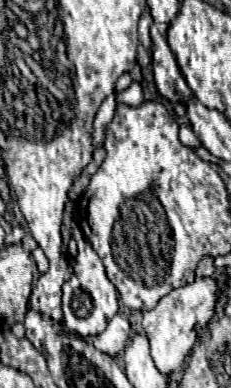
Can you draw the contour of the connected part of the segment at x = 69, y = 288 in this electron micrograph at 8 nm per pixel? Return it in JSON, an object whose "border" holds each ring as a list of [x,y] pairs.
{"border":[[[78,225],[73,227],[72,236],[77,242],[78,253],[75,257],[75,265],[73,265],[73,275],[63,285],[63,319],[65,319],[67,329],[73,333],[79,333],[83,337],[85,335],[99,335],[107,327],[109,319],[119,309],[117,289],[109,281],[103,261],[93,251],[93,247],[87,243]]]}

